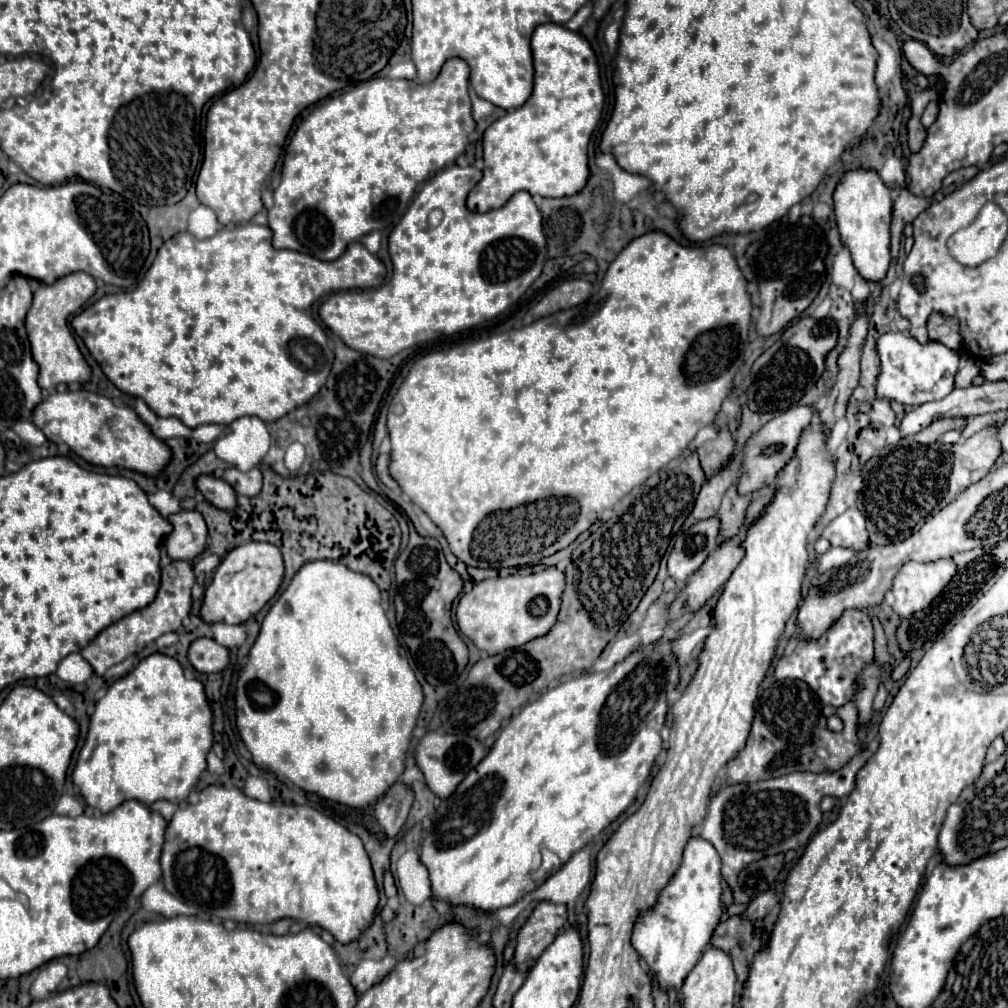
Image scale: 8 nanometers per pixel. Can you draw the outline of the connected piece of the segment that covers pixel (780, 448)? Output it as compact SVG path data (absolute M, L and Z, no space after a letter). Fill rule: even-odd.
M792 406L792 408L784 410L782 414L778 414L776 418L772 418L768 424L764 424L762 430L748 440L744 476L738 480L740 494L756 492L762 486L774 484L776 476L784 470L784 464L788 464L788 460L792 460L792 456L796 454L800 436L804 432L804 428L808 428L808 424L812 422L812 416L814 416L814 406Z

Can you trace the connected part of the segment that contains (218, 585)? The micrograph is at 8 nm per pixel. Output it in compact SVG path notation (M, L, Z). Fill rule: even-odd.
M248 542L228 552L214 574L212 584L206 588L202 618L206 622L242 624L256 616L264 604L274 598L284 578L284 560L280 550L268 542Z

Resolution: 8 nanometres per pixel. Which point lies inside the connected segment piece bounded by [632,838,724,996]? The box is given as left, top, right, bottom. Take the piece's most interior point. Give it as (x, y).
(670, 938)

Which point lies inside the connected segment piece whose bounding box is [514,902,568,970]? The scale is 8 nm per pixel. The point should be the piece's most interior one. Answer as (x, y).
(547, 920)

